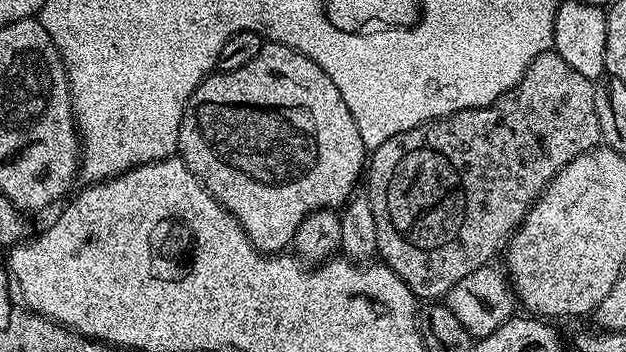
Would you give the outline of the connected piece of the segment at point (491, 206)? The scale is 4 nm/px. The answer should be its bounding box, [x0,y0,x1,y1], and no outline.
[367,48,602,299]

